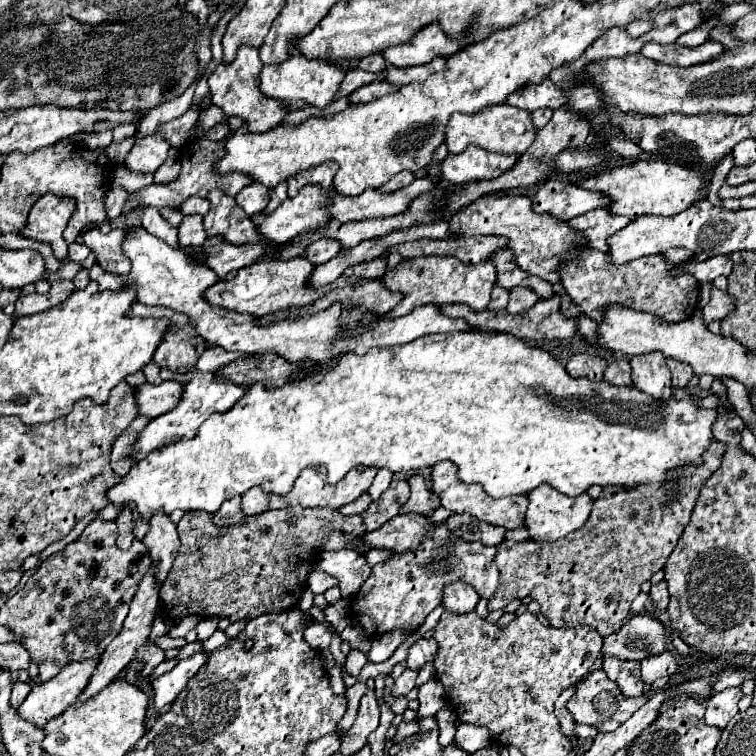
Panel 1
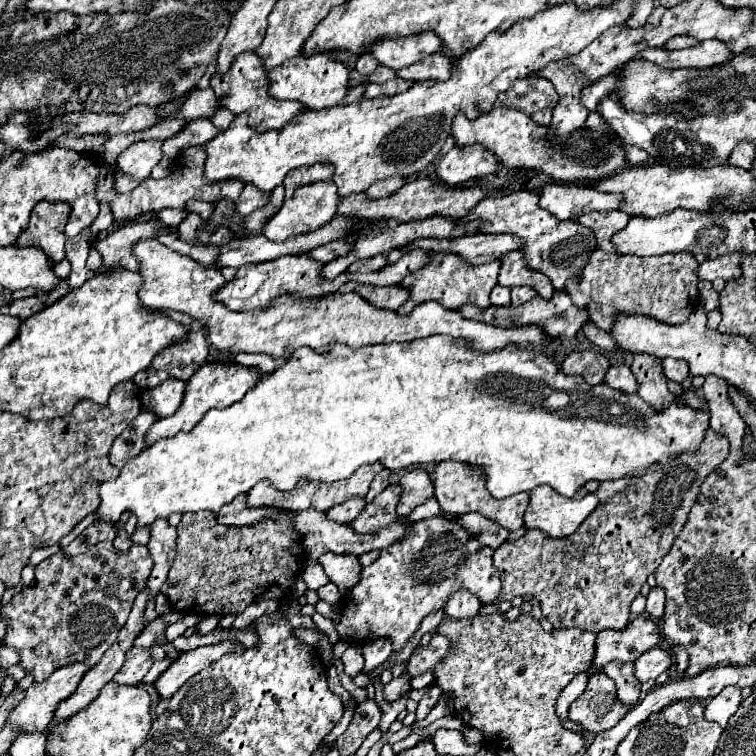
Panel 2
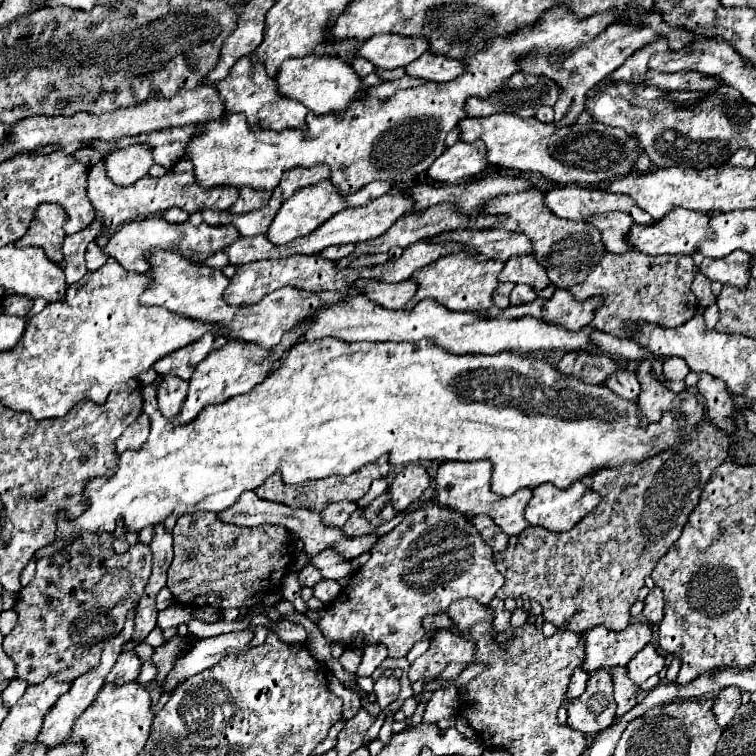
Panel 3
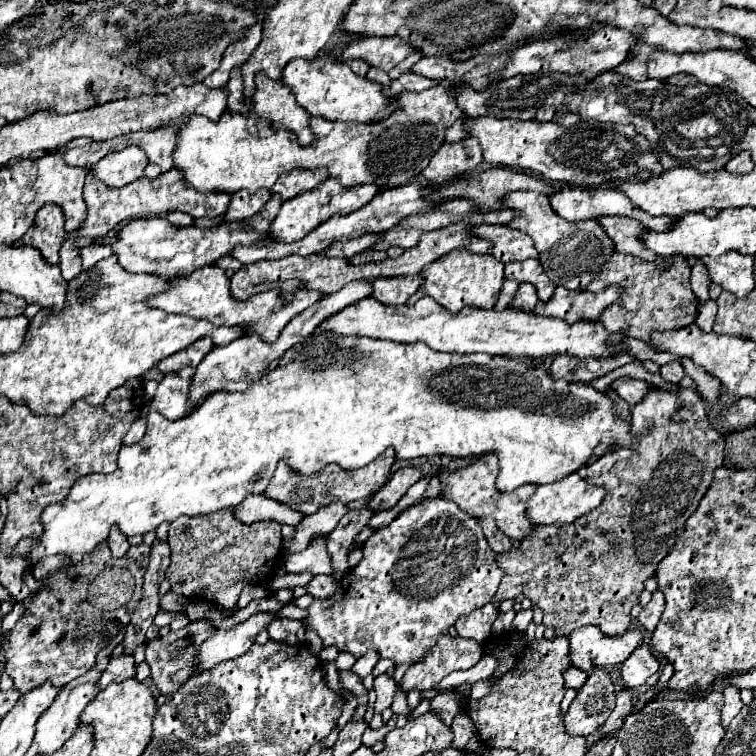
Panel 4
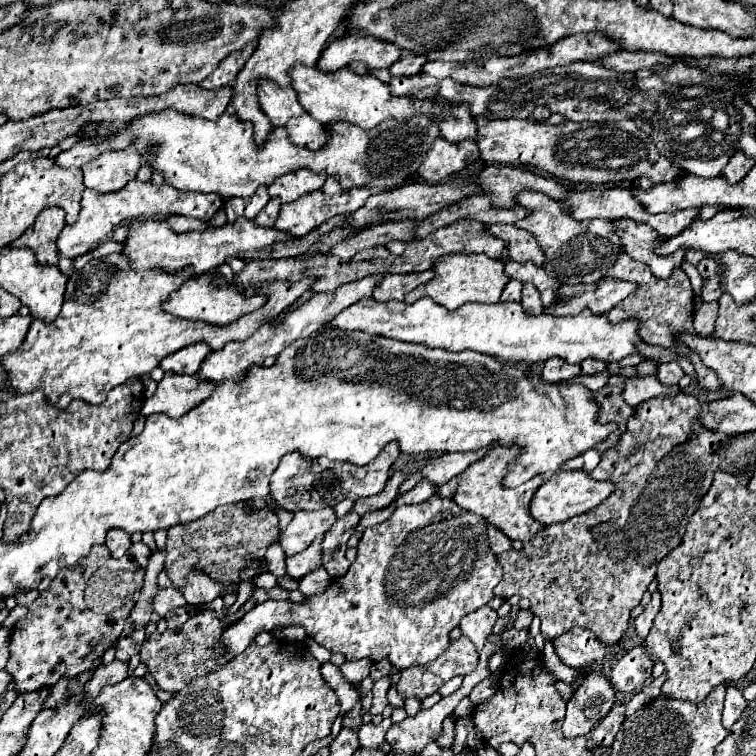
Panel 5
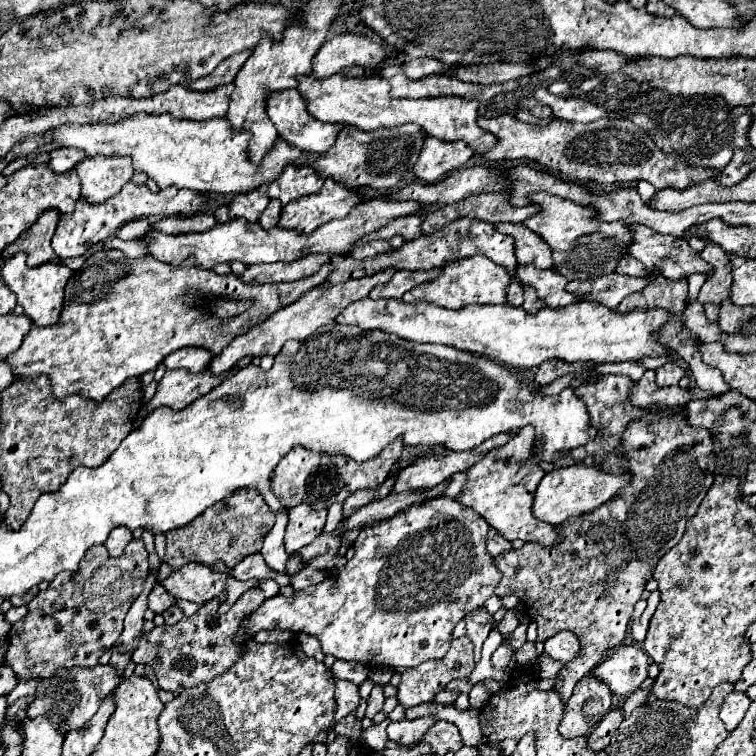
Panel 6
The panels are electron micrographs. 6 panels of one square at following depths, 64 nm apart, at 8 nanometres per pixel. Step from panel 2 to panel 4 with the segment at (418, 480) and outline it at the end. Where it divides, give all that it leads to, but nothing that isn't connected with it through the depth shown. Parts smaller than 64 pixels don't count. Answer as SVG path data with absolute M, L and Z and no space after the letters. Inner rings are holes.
M400 468L398 472L392 474L392 478L386 482L384 488L380 488L380 492L376 492L376 496L372 496L366 504L366 508L372 508L372 510L388 510L392 508L400 498L402 494L422 478L424 474L416 468Z

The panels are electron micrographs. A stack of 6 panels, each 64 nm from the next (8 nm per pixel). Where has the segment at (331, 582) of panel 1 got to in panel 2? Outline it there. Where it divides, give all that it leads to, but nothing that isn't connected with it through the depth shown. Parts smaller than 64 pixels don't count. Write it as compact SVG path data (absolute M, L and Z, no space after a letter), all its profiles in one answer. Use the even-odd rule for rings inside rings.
M308 560L308 562L304 564L304 568L302 568L302 572L300 572L300 578L306 582L306 586L308 586L310 590L318 590L324 582L328 582L328 576L324 574L322 566L320 566L318 562L314 562L314 560Z

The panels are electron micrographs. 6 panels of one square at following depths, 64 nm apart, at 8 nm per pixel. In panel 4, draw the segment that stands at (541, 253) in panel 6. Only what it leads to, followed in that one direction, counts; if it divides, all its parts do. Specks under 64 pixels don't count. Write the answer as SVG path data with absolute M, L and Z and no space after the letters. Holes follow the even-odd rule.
M484 224L472 228L474 236L486 238L494 244L492 256L500 262L520 262L528 258L538 258L536 248L532 244L532 238L516 228L502 226L502 224Z

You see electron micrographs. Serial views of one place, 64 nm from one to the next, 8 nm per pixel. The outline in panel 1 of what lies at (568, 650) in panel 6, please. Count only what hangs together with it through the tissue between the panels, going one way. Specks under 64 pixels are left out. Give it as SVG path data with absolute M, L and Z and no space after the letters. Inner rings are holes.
M646 612L632 616L618 632L612 632L602 642L602 658L616 656L620 660L642 660L664 650L664 624Z

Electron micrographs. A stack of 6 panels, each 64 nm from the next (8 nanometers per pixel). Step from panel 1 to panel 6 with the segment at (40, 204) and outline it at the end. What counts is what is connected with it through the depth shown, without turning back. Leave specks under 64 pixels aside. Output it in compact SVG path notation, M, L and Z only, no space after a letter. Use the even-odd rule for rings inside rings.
M46 210L18 242L8 246L8 250L4 254L26 252L28 266L46 264L46 262L60 262L60 258L50 248L50 240L56 230L56 222L58 222L58 210Z

